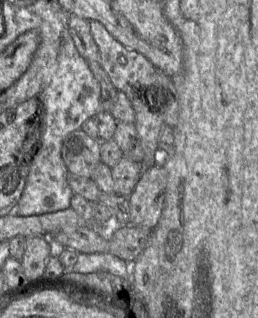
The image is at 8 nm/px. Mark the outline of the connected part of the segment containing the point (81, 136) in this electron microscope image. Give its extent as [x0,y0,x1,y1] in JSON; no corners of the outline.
[61,129,101,178]

